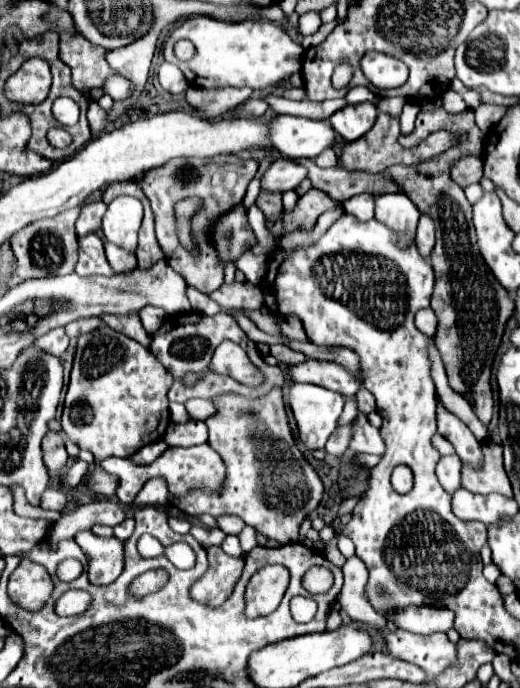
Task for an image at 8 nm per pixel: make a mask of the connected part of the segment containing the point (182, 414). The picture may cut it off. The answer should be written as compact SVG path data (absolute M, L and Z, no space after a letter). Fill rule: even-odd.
M170 402L169 404L169 412L170 412L170 419L173 422L187 422L187 420L191 420L191 416L189 416L189 412L185 410L185 406L181 403L177 402Z

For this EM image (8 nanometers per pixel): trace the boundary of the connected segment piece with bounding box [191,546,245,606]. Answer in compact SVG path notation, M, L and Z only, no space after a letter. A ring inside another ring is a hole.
M219 546L207 548L207 554L209 554L209 570L191 588L191 596L209 606L219 606L233 592L233 586L239 580L245 562L243 558L227 556Z

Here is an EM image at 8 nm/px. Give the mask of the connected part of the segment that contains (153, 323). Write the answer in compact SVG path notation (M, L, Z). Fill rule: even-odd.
M154 307L154 309L141 309L138 315L141 316L143 328L145 328L149 334L155 334L155 332L161 328L167 312L161 308Z

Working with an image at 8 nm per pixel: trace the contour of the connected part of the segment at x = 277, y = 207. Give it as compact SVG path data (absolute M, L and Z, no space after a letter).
M259 192L259 198L257 198L257 206L263 210L265 216L271 216L271 214L277 214L283 210L283 204L281 204L281 194L279 192Z

